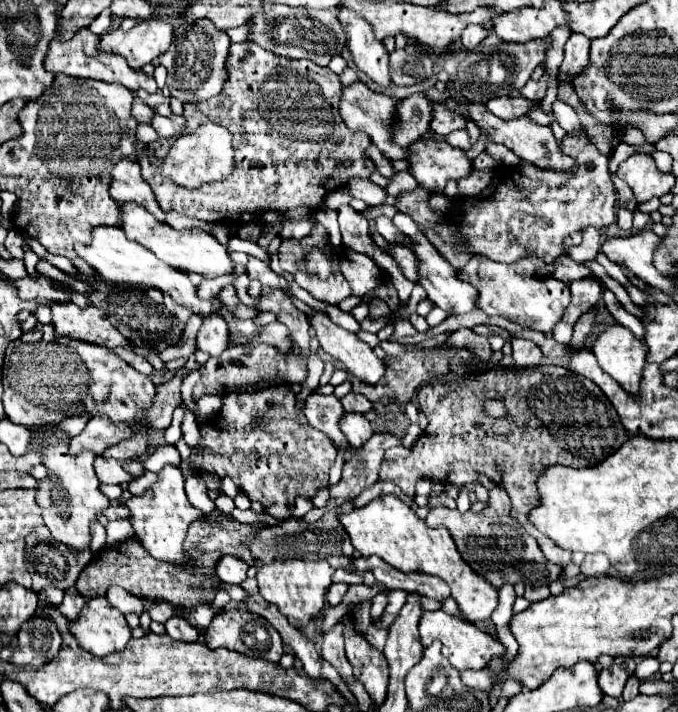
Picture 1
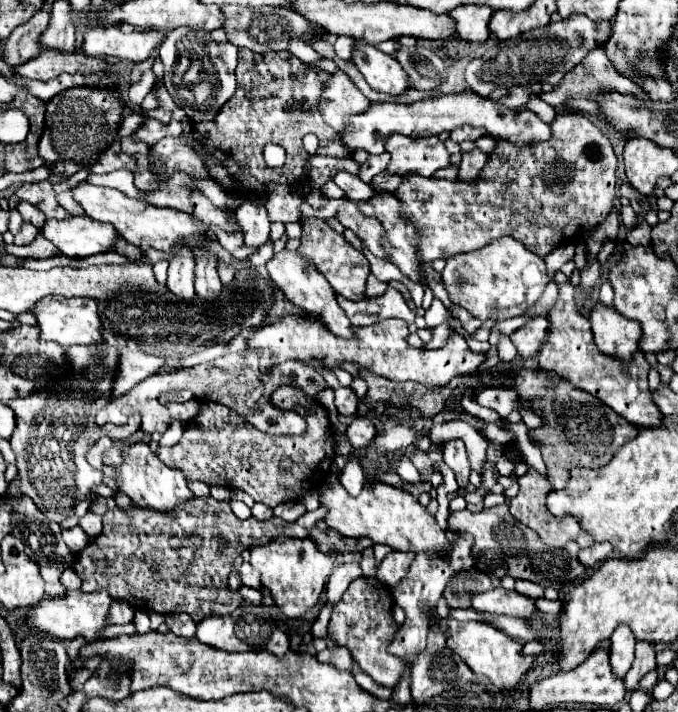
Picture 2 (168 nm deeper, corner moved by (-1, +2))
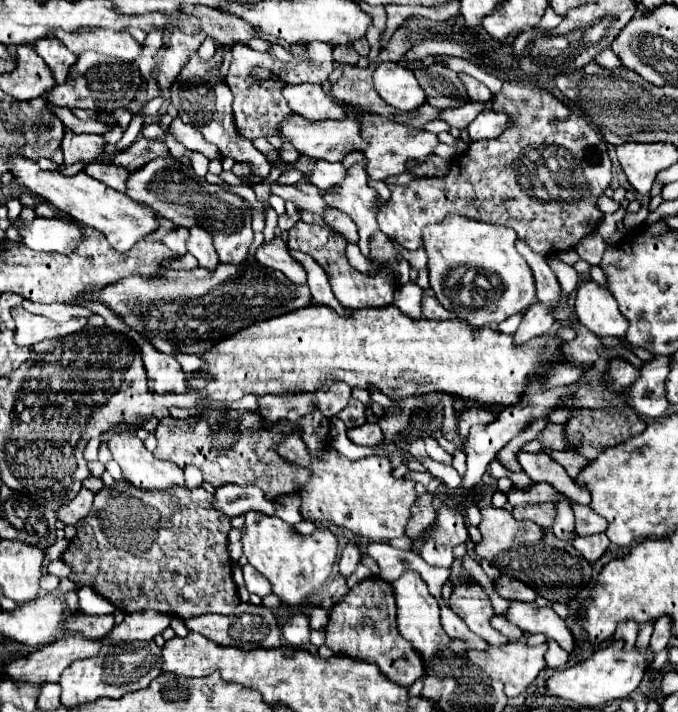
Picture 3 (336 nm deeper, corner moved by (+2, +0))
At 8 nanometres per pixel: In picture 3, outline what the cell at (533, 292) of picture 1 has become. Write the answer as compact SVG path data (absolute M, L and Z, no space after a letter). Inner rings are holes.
M447 217L443 223L439 225L429 225L423 229L423 247L427 251L429 263L429 283L431 289L435 291L437 299L441 301L443 307L455 311L457 319L467 321L473 327L485 327L485 325L497 325L501 321L505 321L507 317L515 315L515 313L523 313L527 307L531 307L537 299L535 299L535 277L531 277L531 269L525 263L525 259L517 253L515 249L515 231L507 229L507 227L495 227L495 225L487 225L487 223L479 223L473 219L465 219L465 217ZM465 265L465 267L473 267L477 269L477 273L481 277L477 277L479 281L473 283L473 287L463 287L463 289L451 289L445 285L445 275L447 271Z

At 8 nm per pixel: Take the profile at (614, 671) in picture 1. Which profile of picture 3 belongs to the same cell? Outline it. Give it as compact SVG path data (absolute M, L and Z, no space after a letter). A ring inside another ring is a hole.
M633 620L623 621L619 623L613 633L615 641L625 641L625 651L633 651L638 636L639 627L633 623Z

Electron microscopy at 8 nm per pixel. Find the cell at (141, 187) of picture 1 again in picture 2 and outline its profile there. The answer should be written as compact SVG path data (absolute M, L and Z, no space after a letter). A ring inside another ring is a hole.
M112 141L112 145L100 153L100 157L92 163L92 173L110 173L114 169L126 167L130 171L136 171L136 163L130 155L120 151L120 141Z

